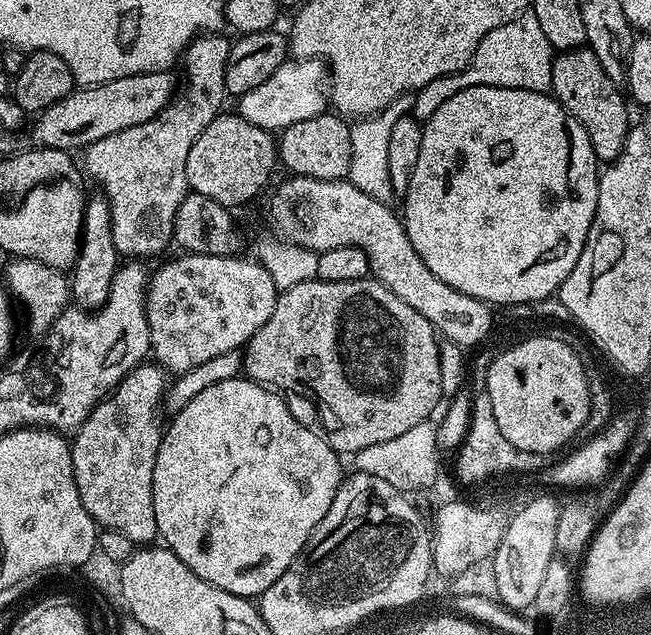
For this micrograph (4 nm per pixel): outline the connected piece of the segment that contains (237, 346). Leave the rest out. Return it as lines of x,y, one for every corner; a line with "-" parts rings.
184,254
181,257
181,260
172,260
151,273
146,293
148,325
152,335
151,355
155,363
172,374
189,372
210,358
218,358
218,354
243,349
252,335
274,314
278,295
274,278
270,278
255,259
240,260
239,255

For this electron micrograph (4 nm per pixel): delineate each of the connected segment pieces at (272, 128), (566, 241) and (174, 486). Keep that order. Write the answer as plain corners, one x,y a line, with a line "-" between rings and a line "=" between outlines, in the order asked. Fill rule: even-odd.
289,58
262,82
262,86
254,86
254,90
242,94
238,104
238,115
271,133
294,126
294,122
306,122
306,118
320,116
329,107
329,69
319,60
=
470,86
466,90
458,90
458,94
446,98
446,102
442,102
442,106
434,110
429,120
423,121
423,126
418,166
414,166
408,192
402,197
402,219
406,234
410,238
410,246
414,246
418,258
426,262
430,274
434,274
434,278
442,278
446,286
454,286
454,290
478,298
489,306
533,303
559,293
560,283
570,274
570,270
574,270
582,254
582,246
586,246
600,193
598,161
584,127
548,92
498,86
=
237,378
218,382
210,386
210,390
202,390
194,402
190,402
181,412
171,417
172,425
163,429
160,437
158,458
154,462
154,518
158,522
158,536
194,575
202,578
207,584
226,590
230,594
258,598
294,562
294,558
306,546
310,534
326,518
326,510
330,510
330,502
334,502
334,494
338,494
342,471
341,457
328,445
327,439
315,427
307,428
298,417
292,416
283,395
277,394
271,387
258,384
247,378

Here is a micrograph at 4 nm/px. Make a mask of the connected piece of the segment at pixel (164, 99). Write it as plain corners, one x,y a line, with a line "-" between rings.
171,71
143,72
126,78
114,78
105,84
77,87
66,98
62,98
54,106
35,117
36,125
32,128
31,143
38,148
62,148
65,150
83,150
88,145
106,138
110,134
118,134
122,130
130,130
130,126
138,126
142,122
150,122
177,95
178,80
172,77

